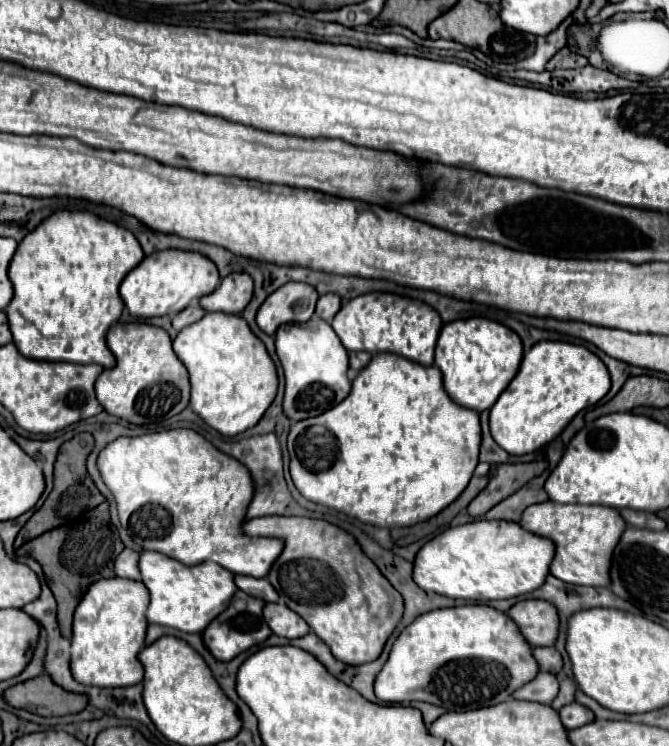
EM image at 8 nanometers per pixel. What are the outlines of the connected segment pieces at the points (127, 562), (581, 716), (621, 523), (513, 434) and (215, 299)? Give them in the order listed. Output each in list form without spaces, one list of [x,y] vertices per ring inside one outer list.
[[[124,549],[114,563],[116,575],[118,577],[126,577],[126,579],[140,579],[140,569],[138,569],[138,561],[140,561],[140,551],[134,549]]]
[[[574,701],[574,703],[560,709],[560,719],[562,719],[562,723],[566,723],[566,729],[576,729],[586,723],[592,723],[594,713],[588,707]]]
[[[554,501],[530,505],[522,513],[520,525],[536,535],[548,537],[556,543],[556,557],[550,565],[550,573],[572,585],[610,585],[610,563],[614,549],[626,529],[626,521],[618,509],[604,505],[562,505]]]
[[[540,341],[524,355],[518,375],[490,409],[492,437],[510,455],[532,453],[556,439],[576,413],[598,403],[608,391],[610,375],[606,365],[584,345]]]
[[[230,273],[222,279],[218,289],[200,299],[200,305],[206,311],[224,311],[240,315],[250,303],[254,291],[254,281],[248,273]]]

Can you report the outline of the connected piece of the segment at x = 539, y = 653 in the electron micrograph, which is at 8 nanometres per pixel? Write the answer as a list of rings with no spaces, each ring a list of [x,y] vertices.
[[[536,647],[534,657],[540,663],[542,671],[550,671],[550,673],[560,673],[562,671],[562,665],[564,665],[562,655],[554,647]]]

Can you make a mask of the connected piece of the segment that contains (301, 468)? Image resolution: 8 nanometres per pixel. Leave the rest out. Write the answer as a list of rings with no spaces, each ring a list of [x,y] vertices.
[[[376,353],[372,357],[372,361],[358,373],[358,377],[352,381],[352,391],[350,395],[338,403],[336,407],[324,411],[318,417],[310,417],[304,421],[298,421],[292,425],[290,435],[288,435],[288,453],[290,453],[290,475],[292,481],[296,485],[296,489],[310,501],[338,509],[346,515],[352,515],[364,523],[372,523],[376,527],[408,527],[420,521],[426,521],[430,517],[434,517],[436,513],[440,513],[444,507],[448,507],[468,485],[476,465],[478,465],[478,449],[480,449],[480,441],[482,441],[482,429],[480,429],[480,415],[474,409],[466,409],[458,403],[454,403],[448,393],[444,391],[442,385],[442,375],[440,369],[430,365],[418,365],[412,363],[410,359],[392,355],[392,353]]]

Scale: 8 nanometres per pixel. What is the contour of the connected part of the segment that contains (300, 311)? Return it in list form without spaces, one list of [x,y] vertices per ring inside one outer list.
[[[286,283],[274,291],[258,309],[258,327],[274,335],[282,323],[306,323],[316,307],[318,291],[308,283]]]

